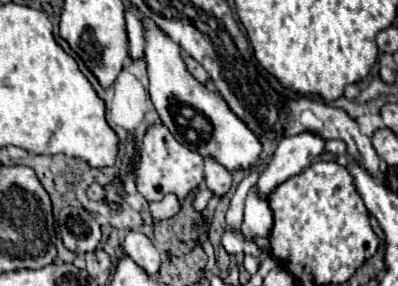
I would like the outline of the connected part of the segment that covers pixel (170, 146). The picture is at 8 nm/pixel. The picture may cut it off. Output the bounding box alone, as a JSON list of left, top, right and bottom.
[137,125,203,201]

